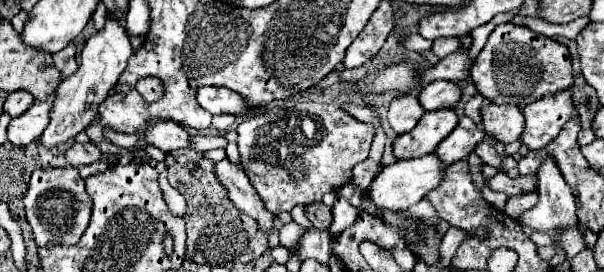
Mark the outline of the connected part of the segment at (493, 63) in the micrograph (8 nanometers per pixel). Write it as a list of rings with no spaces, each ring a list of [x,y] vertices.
[[[514,22],[500,24],[490,34],[486,46],[478,54],[470,76],[476,90],[494,104],[514,104],[526,106],[540,100],[546,94],[556,94],[560,90],[572,88],[572,62],[570,52],[564,44],[532,32],[528,26],[518,26]]]

